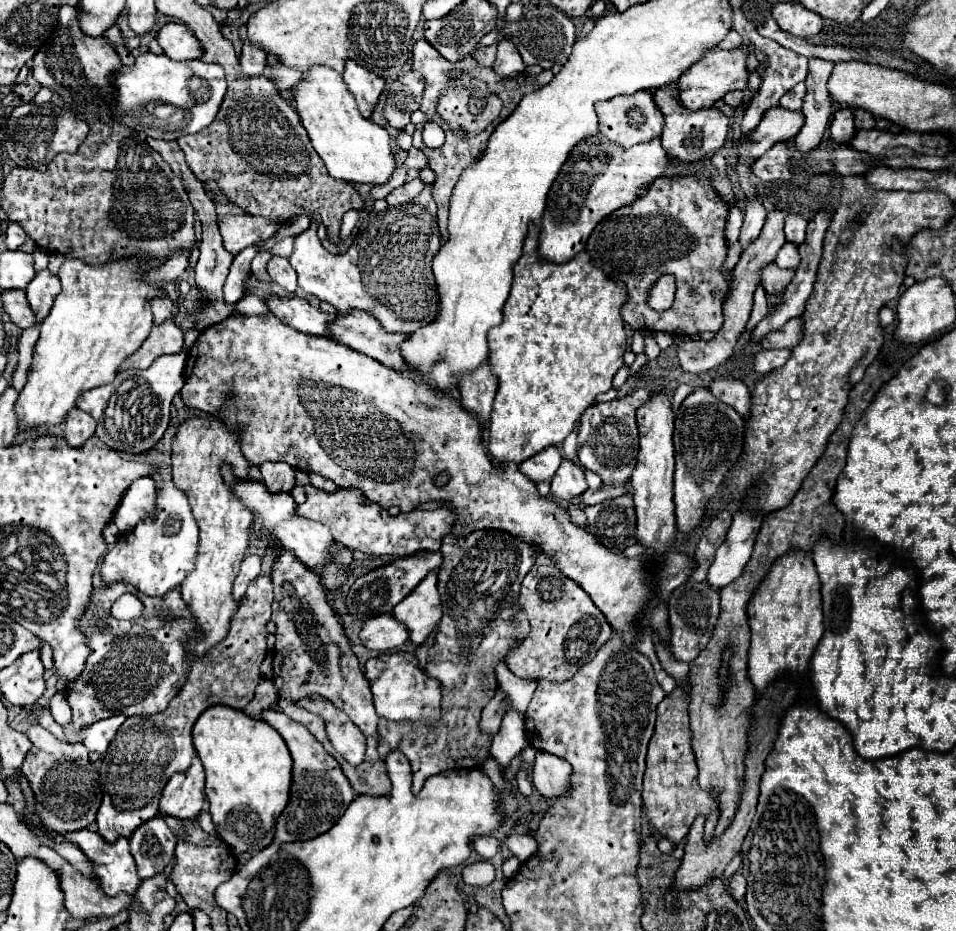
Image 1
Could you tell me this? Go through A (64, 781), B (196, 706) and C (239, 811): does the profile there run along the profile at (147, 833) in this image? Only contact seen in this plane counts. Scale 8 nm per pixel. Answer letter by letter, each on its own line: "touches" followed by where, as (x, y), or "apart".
A: apart
B: touches (142, 825)
C: apart

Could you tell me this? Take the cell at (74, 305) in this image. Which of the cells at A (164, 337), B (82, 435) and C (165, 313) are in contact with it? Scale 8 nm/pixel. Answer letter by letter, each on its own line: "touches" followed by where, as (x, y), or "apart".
A: touches (139, 348)
B: touches (67, 413)
C: touches (151, 307)

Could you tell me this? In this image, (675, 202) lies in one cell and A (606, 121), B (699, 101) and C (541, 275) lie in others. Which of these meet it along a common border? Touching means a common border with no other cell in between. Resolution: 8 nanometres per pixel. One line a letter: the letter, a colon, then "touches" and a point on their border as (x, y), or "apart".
A: apart
B: apart
C: touches (612, 280)

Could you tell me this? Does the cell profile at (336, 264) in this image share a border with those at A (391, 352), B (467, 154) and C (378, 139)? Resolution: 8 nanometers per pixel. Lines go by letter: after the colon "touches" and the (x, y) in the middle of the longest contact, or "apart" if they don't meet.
A: touches (377, 319)
B: touches (436, 213)
C: apart

